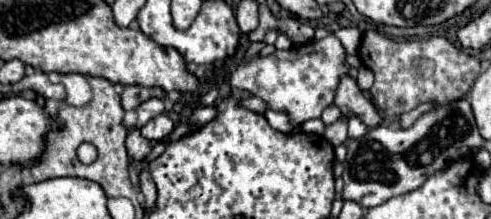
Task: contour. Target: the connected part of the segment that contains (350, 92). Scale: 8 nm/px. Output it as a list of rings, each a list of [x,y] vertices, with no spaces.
[[[345,74],[341,80],[339,80],[339,86],[335,90],[335,106],[347,116],[357,116],[361,118],[369,128],[377,126],[379,124],[379,114],[377,114],[377,108],[371,104],[369,98],[365,98],[365,94],[359,90],[357,82]]]

